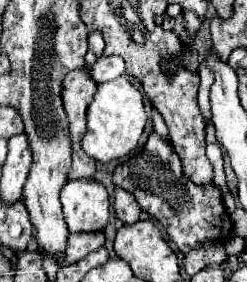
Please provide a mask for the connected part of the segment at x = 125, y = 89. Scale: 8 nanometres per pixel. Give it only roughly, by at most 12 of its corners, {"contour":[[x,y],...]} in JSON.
{"contour":[[128,77],[100,83],[82,149],[120,163],[148,123]]}

